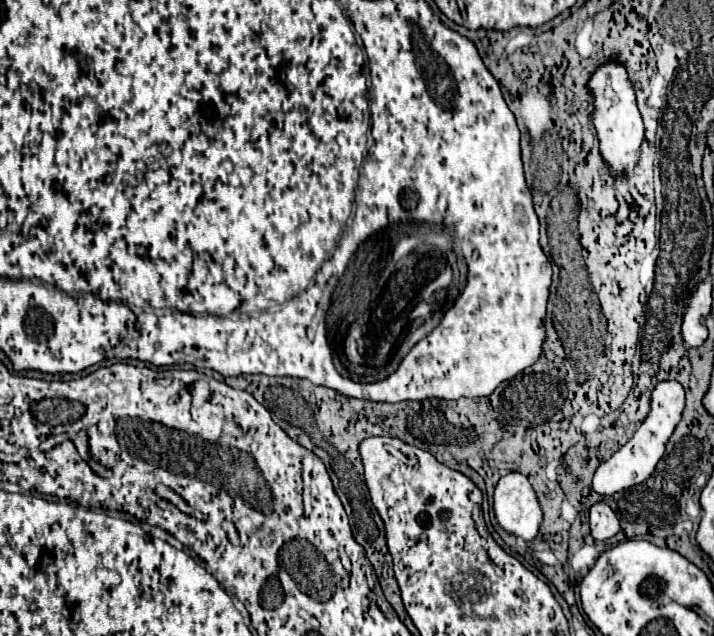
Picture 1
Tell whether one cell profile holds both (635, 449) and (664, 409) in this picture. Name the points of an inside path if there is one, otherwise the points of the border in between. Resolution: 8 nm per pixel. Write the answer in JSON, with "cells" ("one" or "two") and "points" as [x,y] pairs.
{"cells":"one","points":[[644,432]]}

